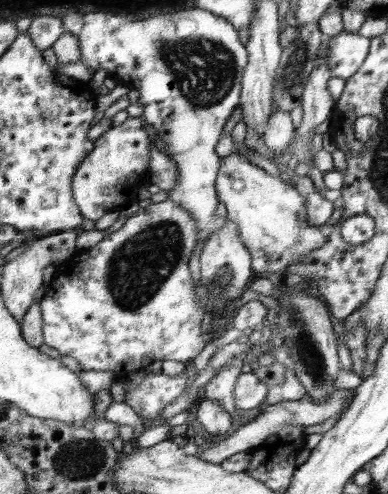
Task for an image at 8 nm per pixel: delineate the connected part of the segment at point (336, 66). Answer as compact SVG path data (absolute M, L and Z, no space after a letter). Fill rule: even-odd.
M342 31L327 39L329 42L326 61L329 62L332 76L347 79L356 74L369 53L371 39L348 31Z

